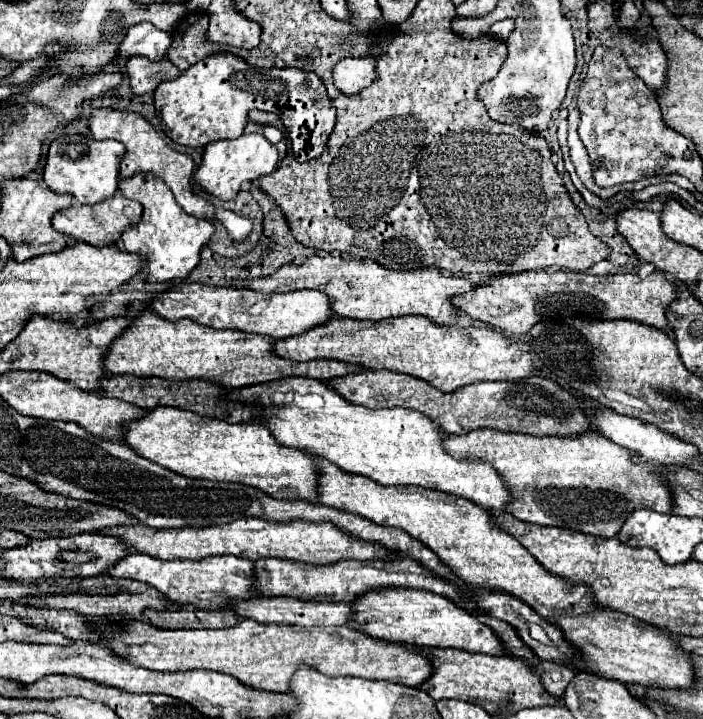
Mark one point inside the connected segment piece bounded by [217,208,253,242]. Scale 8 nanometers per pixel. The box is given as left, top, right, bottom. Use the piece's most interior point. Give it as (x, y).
(238, 228)

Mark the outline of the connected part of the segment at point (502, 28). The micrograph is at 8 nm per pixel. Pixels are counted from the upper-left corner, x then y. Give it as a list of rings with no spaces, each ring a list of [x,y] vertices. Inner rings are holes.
[[[509,18],[501,20],[501,22],[495,22],[491,26],[491,36],[499,38],[499,40],[507,40],[511,32],[513,32],[513,20],[509,20]]]

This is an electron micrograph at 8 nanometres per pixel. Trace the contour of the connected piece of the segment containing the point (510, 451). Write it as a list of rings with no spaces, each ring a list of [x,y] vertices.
[[[473,430],[465,436],[447,434],[443,438],[443,448],[449,456],[457,460],[483,460],[491,464],[497,470],[497,474],[505,480],[505,486],[509,490],[511,504],[507,504],[507,512],[523,522],[569,528],[601,538],[615,538],[627,516],[637,508],[649,508],[661,514],[671,512],[673,500],[667,484],[659,474],[661,466],[635,464],[625,448],[611,444],[611,440],[599,436],[595,430],[587,430],[577,438],[539,438],[527,434],[505,434],[499,430]]]

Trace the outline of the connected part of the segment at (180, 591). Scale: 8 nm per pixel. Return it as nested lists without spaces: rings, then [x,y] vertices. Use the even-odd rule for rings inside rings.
[[[131,554],[121,558],[115,566],[107,568],[113,578],[129,578],[151,584],[173,602],[193,604],[197,608],[221,610],[231,600],[255,596],[253,588],[253,562],[237,556],[209,556],[203,560],[157,560],[145,554]]]

